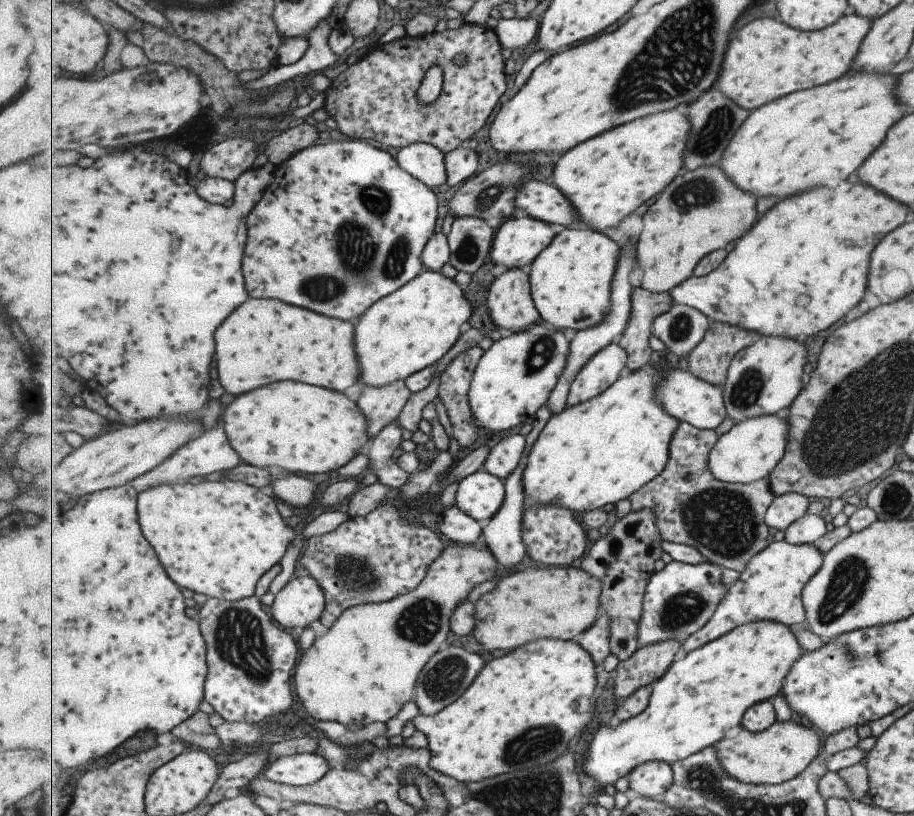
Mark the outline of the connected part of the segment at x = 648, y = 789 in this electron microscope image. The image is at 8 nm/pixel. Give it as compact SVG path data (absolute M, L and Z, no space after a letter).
M645 762L637 766L628 776L630 787L638 795L650 799L661 799L675 782L672 764L667 762Z

